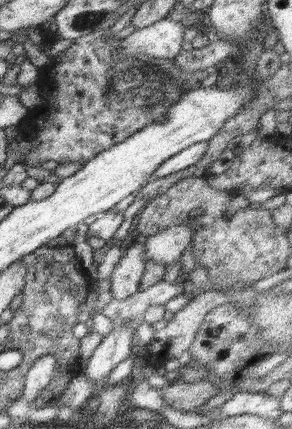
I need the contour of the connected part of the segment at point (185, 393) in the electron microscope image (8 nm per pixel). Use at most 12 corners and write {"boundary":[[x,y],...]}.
{"boundary":[[176,379],[161,398],[181,412],[195,412],[223,392],[207,379],[189,383]]}

